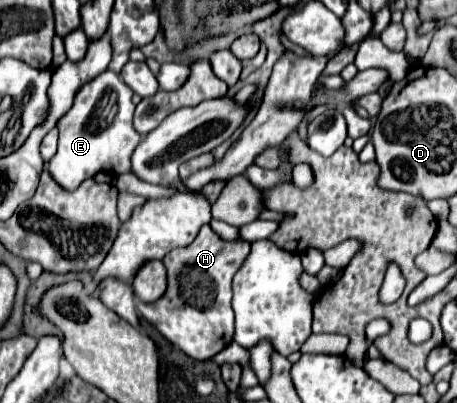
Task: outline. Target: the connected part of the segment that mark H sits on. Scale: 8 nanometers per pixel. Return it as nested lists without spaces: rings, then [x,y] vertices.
[[[205,224],[189,246],[171,250],[171,254],[163,258],[169,280],[167,294],[159,302],[139,304],[139,312],[189,358],[201,362],[211,360],[233,340],[231,280],[247,256],[247,242],[225,242],[211,230],[209,224]]]

